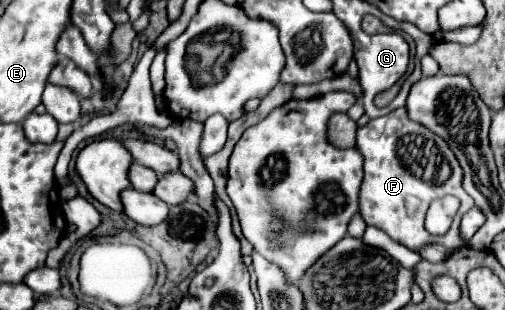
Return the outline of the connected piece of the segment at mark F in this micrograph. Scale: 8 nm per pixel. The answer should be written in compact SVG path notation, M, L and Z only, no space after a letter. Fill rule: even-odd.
M397 108L393 112L389 112L387 116L381 116L377 120L369 120L365 126L357 128L357 148L365 160L365 178L363 178L363 184L361 184L361 216L365 220L367 226L375 226L379 230L383 230L389 238L393 238L395 242L411 248L411 250L417 250L419 246L427 244L427 242L439 242L443 244L449 252L455 252L463 242L459 238L459 220L461 216L471 210L473 200L471 196L463 190L463 168L459 166L459 160L455 158L455 154L451 152L451 176L449 180L445 180L443 184L435 186L435 184L427 184L423 182L421 178L413 176L403 164L401 164L401 158L397 154L397 142L399 138L407 136L407 134L415 134L415 136L421 136L421 138L431 138L429 130L423 128L421 124L417 122L411 122L407 118L407 110L405 108ZM447 194L453 194L461 200L461 206L453 218L453 228L451 232L447 234L441 234L441 236L433 236L425 230L423 222L425 222L425 212L429 208L429 204L437 198L443 198Z

